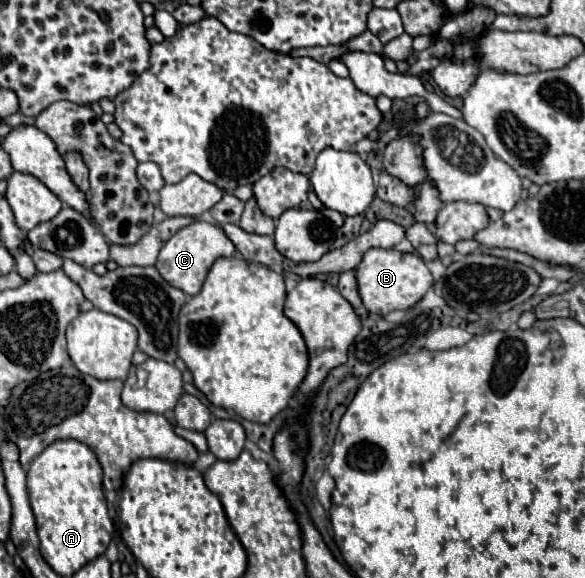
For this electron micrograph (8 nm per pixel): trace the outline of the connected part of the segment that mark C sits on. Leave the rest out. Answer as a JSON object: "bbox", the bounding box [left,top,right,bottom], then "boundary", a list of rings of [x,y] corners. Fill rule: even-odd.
{"bbox":[156,220,236,296],"boundary":[[[194,220],[190,226],[184,226],[180,232],[176,232],[160,250],[158,260],[156,260],[156,270],[162,274],[166,282],[172,286],[180,288],[182,292],[194,296],[200,292],[204,278],[214,264],[214,260],[222,256],[232,256],[236,254],[236,246],[224,236],[224,230],[216,222],[206,222],[206,220]]]}

